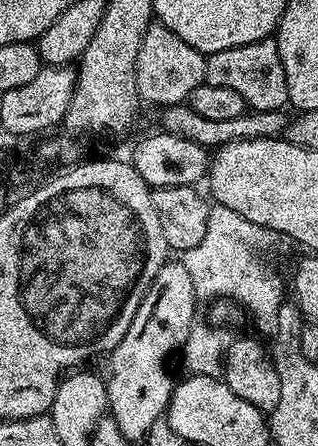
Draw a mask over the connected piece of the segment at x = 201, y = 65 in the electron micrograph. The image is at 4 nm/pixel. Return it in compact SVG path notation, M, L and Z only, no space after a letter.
M153 24L141 40L141 52L137 52L137 88L144 103L152 102L158 108L177 106L186 103L188 96L207 77L207 59L193 49L181 36L169 32L169 28Z

